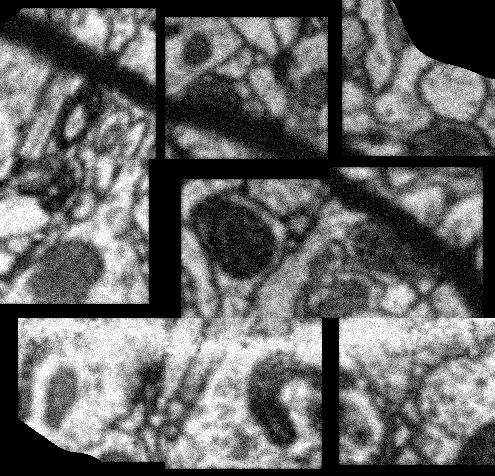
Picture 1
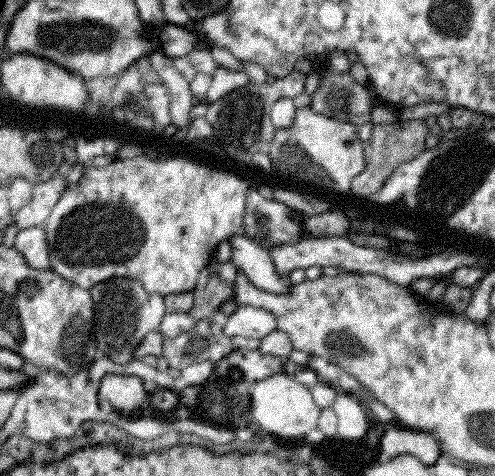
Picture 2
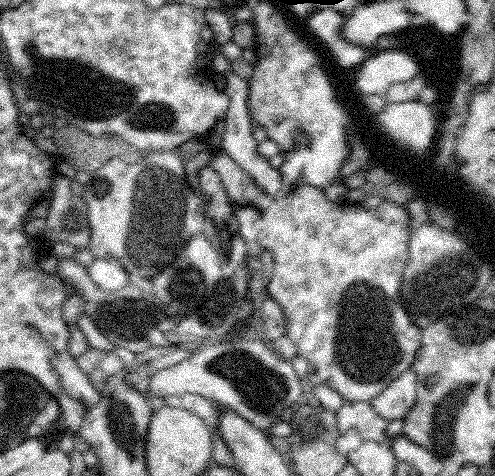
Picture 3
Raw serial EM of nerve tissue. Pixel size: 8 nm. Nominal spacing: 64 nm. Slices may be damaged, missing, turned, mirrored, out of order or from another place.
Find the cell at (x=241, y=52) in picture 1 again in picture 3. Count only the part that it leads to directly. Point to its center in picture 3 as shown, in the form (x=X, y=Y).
(x=399, y=398)

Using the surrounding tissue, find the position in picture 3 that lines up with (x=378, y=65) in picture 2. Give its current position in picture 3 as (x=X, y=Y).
(x=24, y=196)

